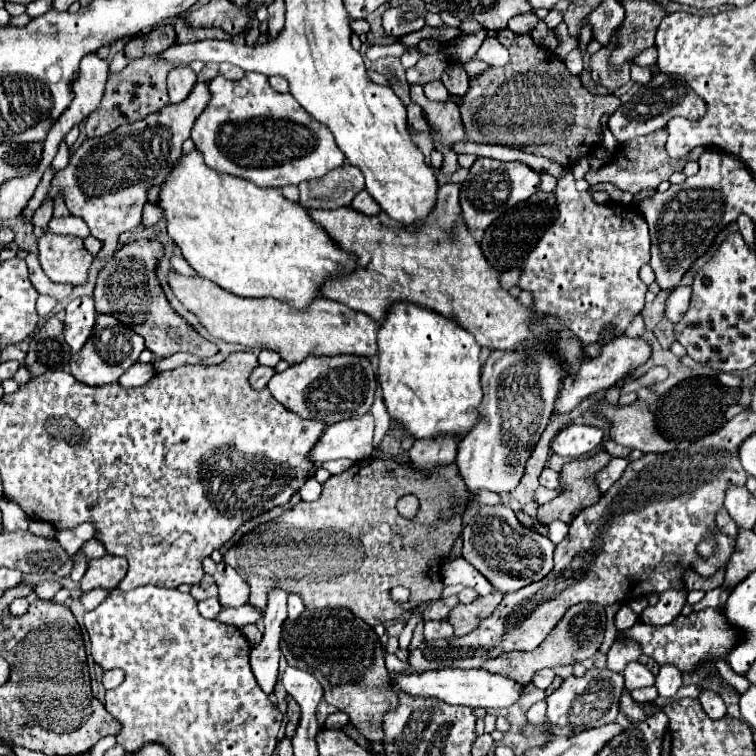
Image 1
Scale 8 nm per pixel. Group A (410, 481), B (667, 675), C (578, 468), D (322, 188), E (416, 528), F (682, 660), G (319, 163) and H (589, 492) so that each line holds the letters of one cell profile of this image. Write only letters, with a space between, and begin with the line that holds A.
A E
B
C H
D
F
G

